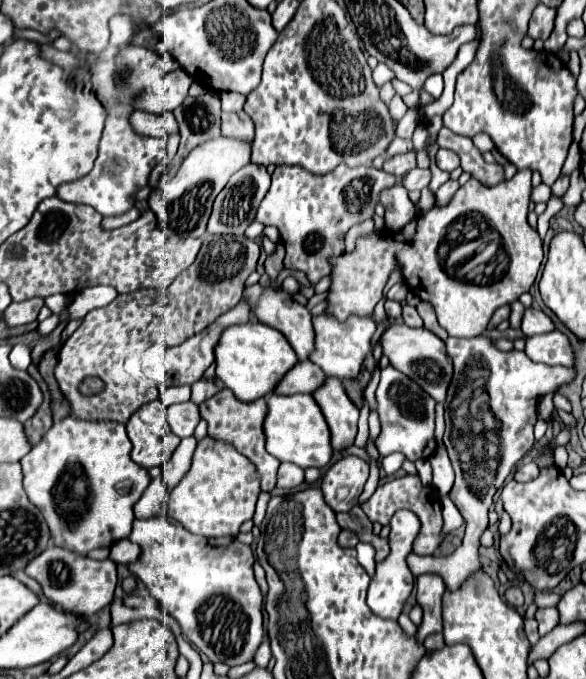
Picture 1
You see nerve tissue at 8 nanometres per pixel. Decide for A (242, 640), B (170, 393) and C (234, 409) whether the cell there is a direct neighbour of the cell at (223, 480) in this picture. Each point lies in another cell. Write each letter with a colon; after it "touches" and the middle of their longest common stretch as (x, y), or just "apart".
A: touches (204, 535)
B: apart
C: touches (241, 453)

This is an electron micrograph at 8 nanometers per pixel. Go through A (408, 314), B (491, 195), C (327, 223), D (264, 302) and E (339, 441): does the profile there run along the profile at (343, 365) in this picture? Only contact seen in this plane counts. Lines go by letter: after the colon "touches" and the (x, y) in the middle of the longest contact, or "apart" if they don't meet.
A: apart
B: touches (347, 318)
C: apart
D: touches (314, 336)
E: touches (335, 377)

